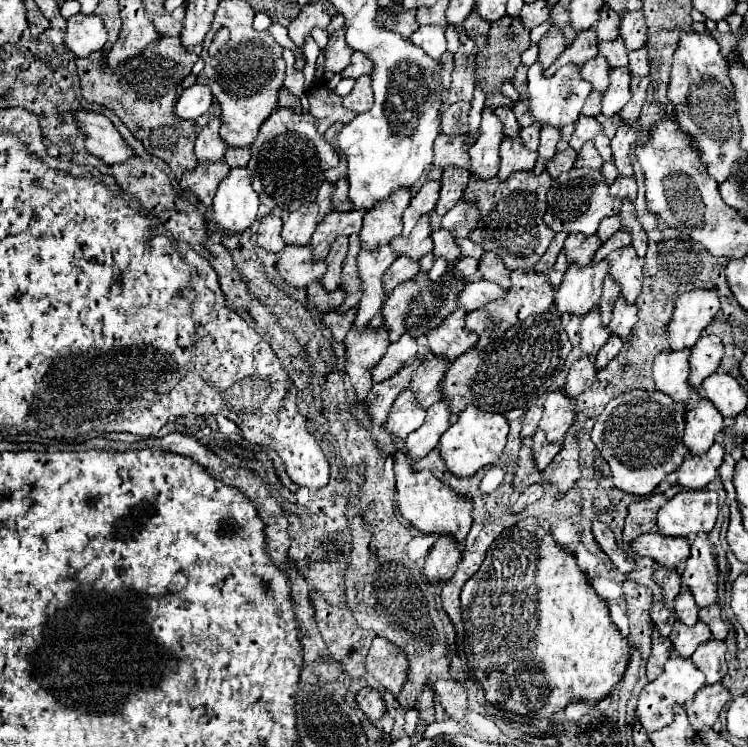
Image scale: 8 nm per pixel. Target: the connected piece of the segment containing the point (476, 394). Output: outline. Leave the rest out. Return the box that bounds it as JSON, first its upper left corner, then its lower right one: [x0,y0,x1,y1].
[441,310,573,414]

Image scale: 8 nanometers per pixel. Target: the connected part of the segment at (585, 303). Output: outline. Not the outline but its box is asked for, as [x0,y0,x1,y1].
[555,260,609,316]

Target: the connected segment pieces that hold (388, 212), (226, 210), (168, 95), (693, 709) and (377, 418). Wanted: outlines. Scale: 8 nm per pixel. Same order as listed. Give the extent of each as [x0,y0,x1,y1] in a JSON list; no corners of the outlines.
[[361,190,411,250],[213,168,259,232],[77,36,201,180],[687,682,731,730],[367,360,421,424]]

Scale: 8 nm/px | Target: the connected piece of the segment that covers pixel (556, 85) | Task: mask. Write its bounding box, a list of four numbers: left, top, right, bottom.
[529,60,593,126]

